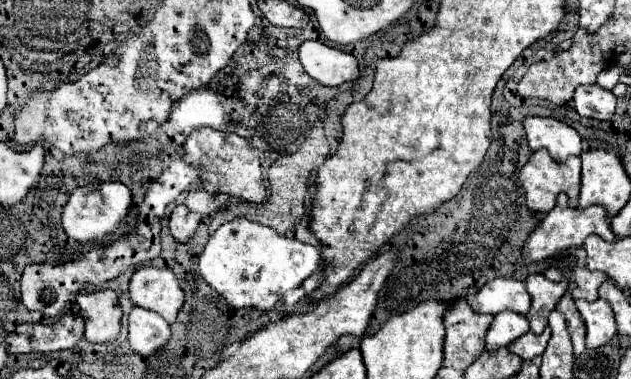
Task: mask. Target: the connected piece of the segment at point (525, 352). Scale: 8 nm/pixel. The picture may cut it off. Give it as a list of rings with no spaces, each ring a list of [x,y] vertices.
[[[547,327],[541,335],[535,333],[525,333],[523,337],[519,337],[519,341],[511,341],[511,345],[507,345],[507,349],[515,355],[519,355],[521,359],[535,359],[539,355],[543,355],[547,341],[551,337],[551,329]]]

